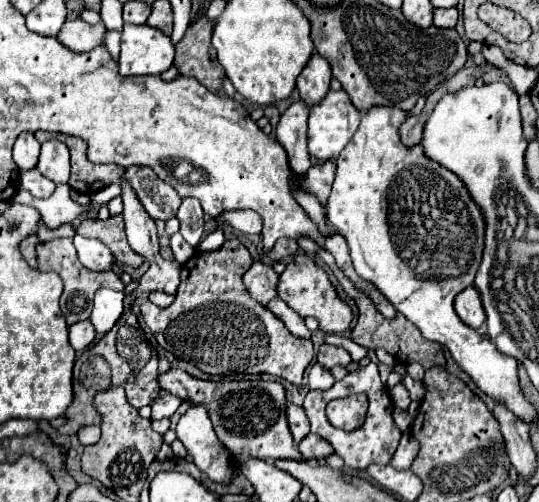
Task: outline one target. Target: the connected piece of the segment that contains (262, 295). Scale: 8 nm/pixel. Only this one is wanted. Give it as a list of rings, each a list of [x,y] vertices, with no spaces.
[[[254,261],[244,275],[248,293],[262,305],[266,305],[272,297],[276,297],[276,281],[278,273],[272,269],[272,265],[262,261]]]

